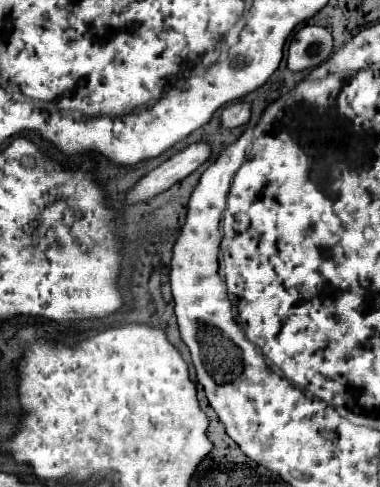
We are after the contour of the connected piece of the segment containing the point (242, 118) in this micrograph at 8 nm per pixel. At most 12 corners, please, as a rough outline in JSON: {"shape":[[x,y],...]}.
{"shape":[[229,103],[221,123],[229,129],[249,123],[251,103]]}

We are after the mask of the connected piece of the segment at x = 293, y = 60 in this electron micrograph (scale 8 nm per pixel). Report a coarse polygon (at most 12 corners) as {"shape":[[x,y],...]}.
{"shape":[[305,25],[289,45],[287,67],[305,71],[333,53],[327,27]]}

